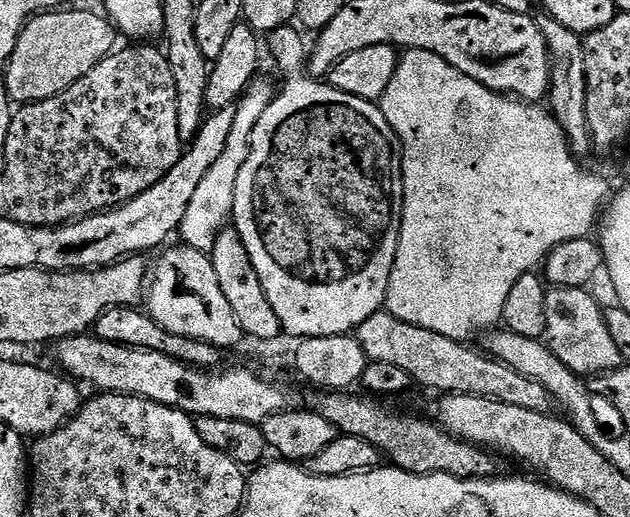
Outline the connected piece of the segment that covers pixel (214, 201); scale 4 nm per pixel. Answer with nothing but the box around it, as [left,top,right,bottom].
[178,78,274,253]

